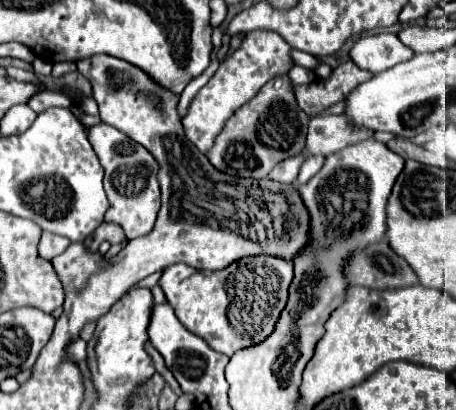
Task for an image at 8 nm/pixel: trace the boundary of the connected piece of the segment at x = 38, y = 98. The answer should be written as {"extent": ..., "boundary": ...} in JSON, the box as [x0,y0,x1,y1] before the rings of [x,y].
{"extent":[28,89,70,113],"boundary":[[[44,89],[44,91],[34,93],[34,95],[30,97],[28,105],[30,105],[36,113],[42,113],[44,109],[48,109],[48,107],[52,107],[52,105],[58,105],[58,107],[70,107],[70,99],[64,97],[64,95],[60,95],[60,93],[56,93],[56,91]]]}

